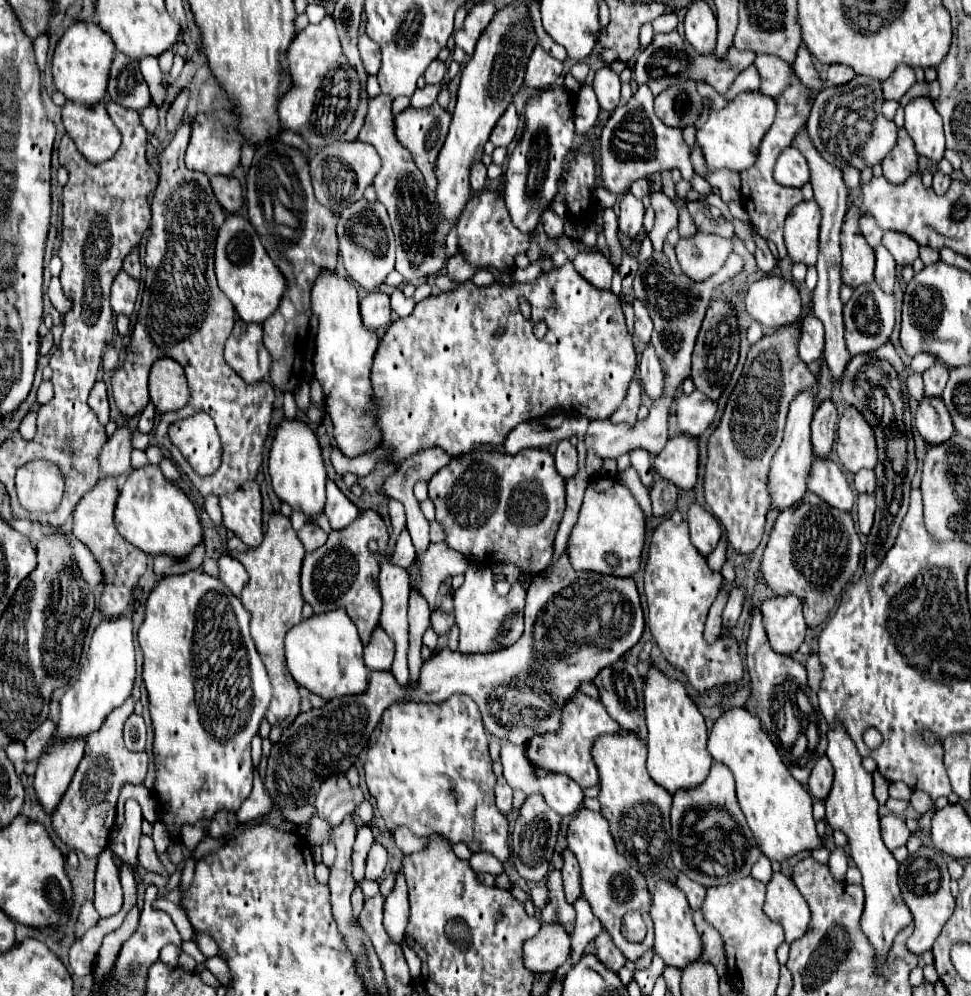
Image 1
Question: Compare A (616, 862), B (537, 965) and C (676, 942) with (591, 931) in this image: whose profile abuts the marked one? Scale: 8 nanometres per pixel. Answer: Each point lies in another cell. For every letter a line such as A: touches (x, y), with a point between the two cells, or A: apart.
A: touches (592, 912)
B: touches (570, 945)
C: apart

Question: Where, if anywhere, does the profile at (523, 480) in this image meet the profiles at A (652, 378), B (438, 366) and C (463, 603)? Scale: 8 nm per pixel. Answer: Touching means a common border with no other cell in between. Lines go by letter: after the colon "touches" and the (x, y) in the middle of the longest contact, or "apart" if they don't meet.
A: apart
B: touches (465, 452)
C: touches (479, 562)

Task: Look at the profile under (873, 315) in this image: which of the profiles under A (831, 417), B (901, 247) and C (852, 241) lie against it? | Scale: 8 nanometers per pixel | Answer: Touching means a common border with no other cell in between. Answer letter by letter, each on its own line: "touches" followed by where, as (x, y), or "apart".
A: apart
B: apart
C: touches (863, 283)

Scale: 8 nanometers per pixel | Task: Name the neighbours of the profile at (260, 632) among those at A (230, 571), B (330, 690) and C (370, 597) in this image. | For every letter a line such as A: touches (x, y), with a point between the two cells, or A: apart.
A: touches (245, 570)
B: touches (284, 653)
C: touches (299, 580)

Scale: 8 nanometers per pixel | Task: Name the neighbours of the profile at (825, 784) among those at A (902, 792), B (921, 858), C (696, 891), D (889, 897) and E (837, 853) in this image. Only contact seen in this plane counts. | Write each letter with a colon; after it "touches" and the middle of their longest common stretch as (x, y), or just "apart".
A: apart
B: apart
C: apart
D: touches (833, 777)
E: apart

